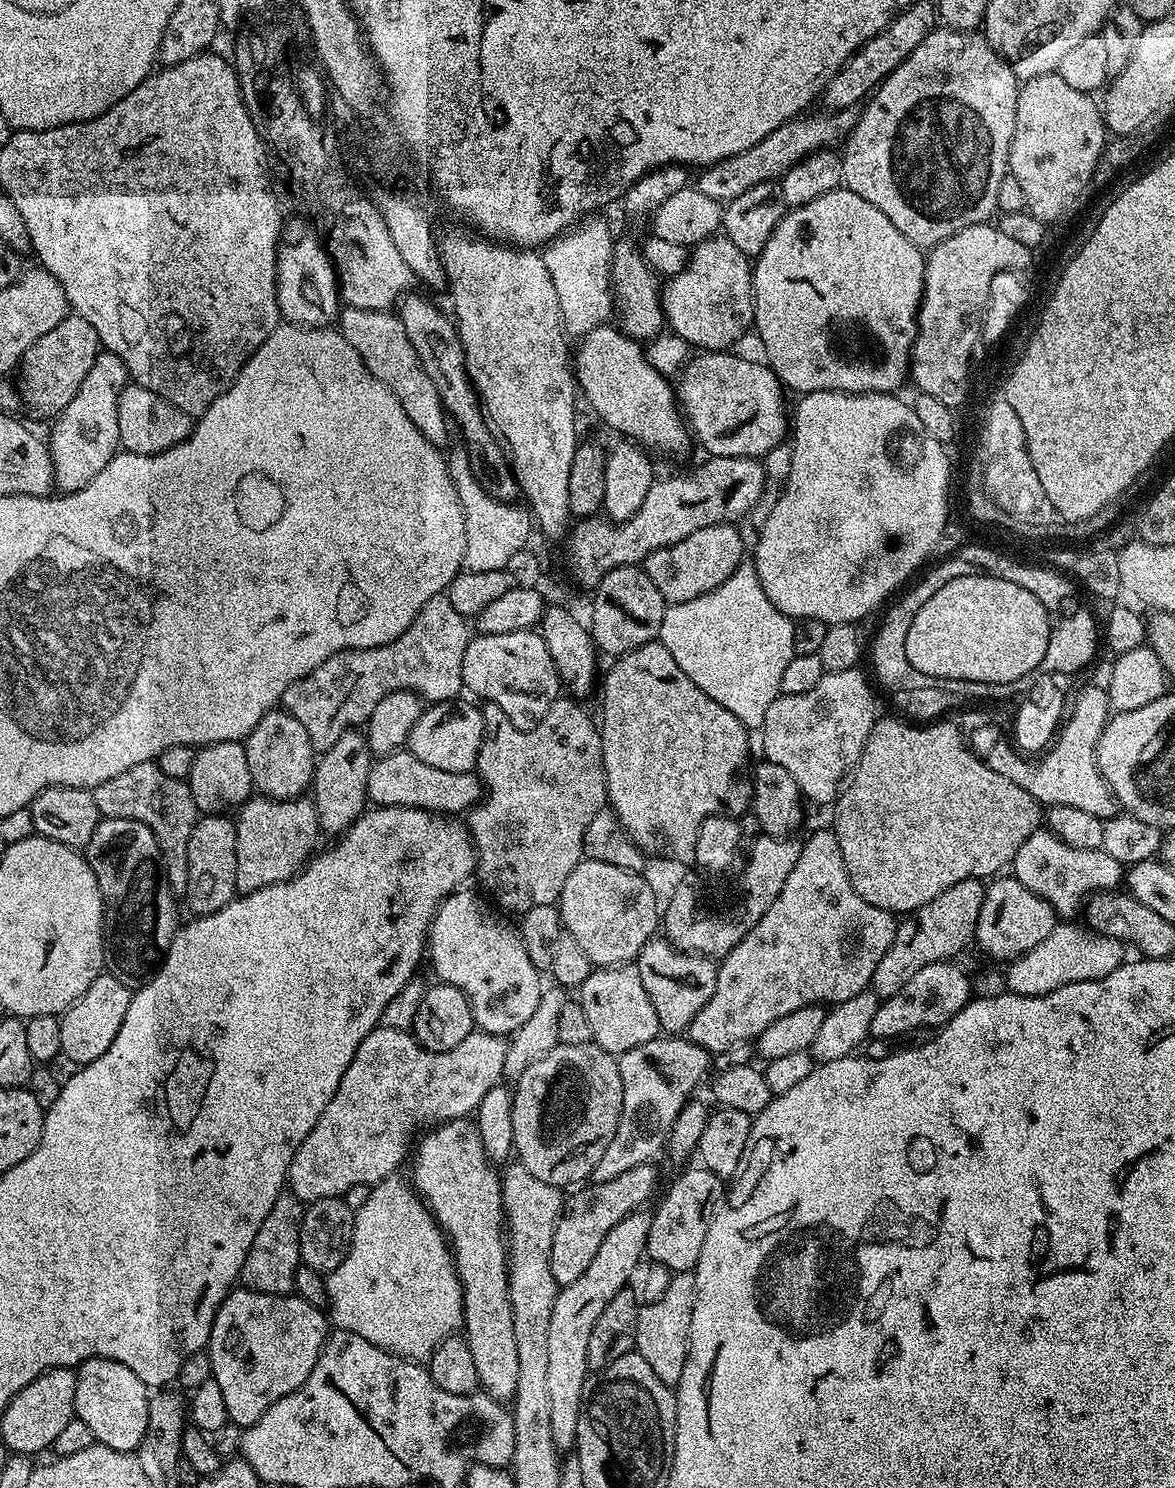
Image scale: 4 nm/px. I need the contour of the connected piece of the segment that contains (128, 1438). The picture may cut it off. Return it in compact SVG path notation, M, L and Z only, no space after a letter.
M90 1358L84 1360L75 1369L76 1389L74 1390L75 1419L86 1422L90 1426L95 1443L110 1446L110 1450L135 1453L136 1447L142 1442L142 1434L146 1434L146 1418L148 1417L148 1398L150 1390L134 1374L134 1370L122 1366L122 1362L114 1362L106 1358Z

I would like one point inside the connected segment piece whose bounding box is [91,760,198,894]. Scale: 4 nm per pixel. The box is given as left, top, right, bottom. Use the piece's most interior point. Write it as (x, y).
(145, 793)

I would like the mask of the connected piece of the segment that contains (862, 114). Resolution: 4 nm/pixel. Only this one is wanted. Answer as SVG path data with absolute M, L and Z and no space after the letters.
M947 26L937 27L920 43L918 50L914 50L914 54L907 56L881 84L876 85L874 91L867 97L866 103L859 109L856 124L842 144L840 174L843 187L849 192L858 194L858 198L870 202L872 208L882 210L882 214L886 214L886 218L894 222L896 231L921 250L935 248L946 238L958 234L958 230L966 230L966 226L991 221L992 212L997 211L998 186L1002 186L1002 178L1009 175L1008 151L1014 138L1014 114L1018 106L1019 93L1018 81L1012 68L992 49L984 35L976 30L958 32L955 28Z

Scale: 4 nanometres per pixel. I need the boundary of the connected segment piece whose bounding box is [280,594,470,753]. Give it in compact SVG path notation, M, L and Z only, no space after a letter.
M441 594L430 598L426 606L414 618L414 622L394 642L377 648L347 648L345 652L334 654L318 666L310 674L295 680L282 694L280 704L283 711L288 712L310 734L310 742L317 753L330 750L342 734L355 729L357 726L367 725L370 714L374 714L374 706L386 698L386 694L395 692L414 692L421 701L441 704L443 700L455 700L464 688L462 678L462 654L466 654L466 646L470 639L470 624L454 606L450 606L447 595Z

